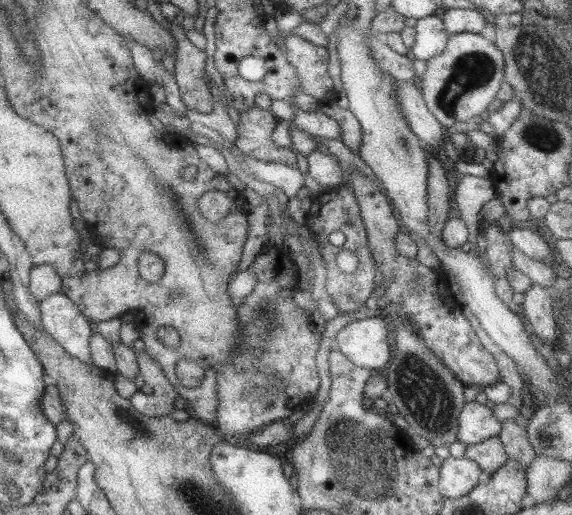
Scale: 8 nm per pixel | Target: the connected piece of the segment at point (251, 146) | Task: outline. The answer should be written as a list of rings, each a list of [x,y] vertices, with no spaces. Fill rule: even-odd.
[[[253,105],[240,112],[233,144],[251,158],[297,169],[295,154],[288,146],[281,147],[272,141],[271,135],[277,123],[278,119],[271,112]]]

